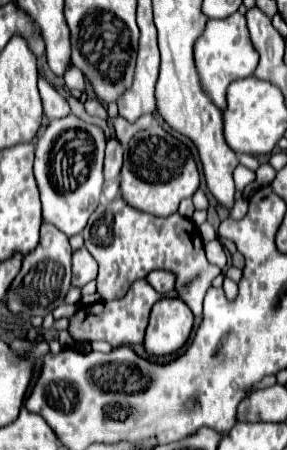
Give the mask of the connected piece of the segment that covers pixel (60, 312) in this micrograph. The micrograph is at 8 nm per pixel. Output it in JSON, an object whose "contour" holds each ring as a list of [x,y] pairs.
{"contour":[[[61,304],[52,311],[52,315],[55,319],[60,318],[70,318],[75,314],[75,312],[80,308],[79,304],[69,305],[69,304]]]}

